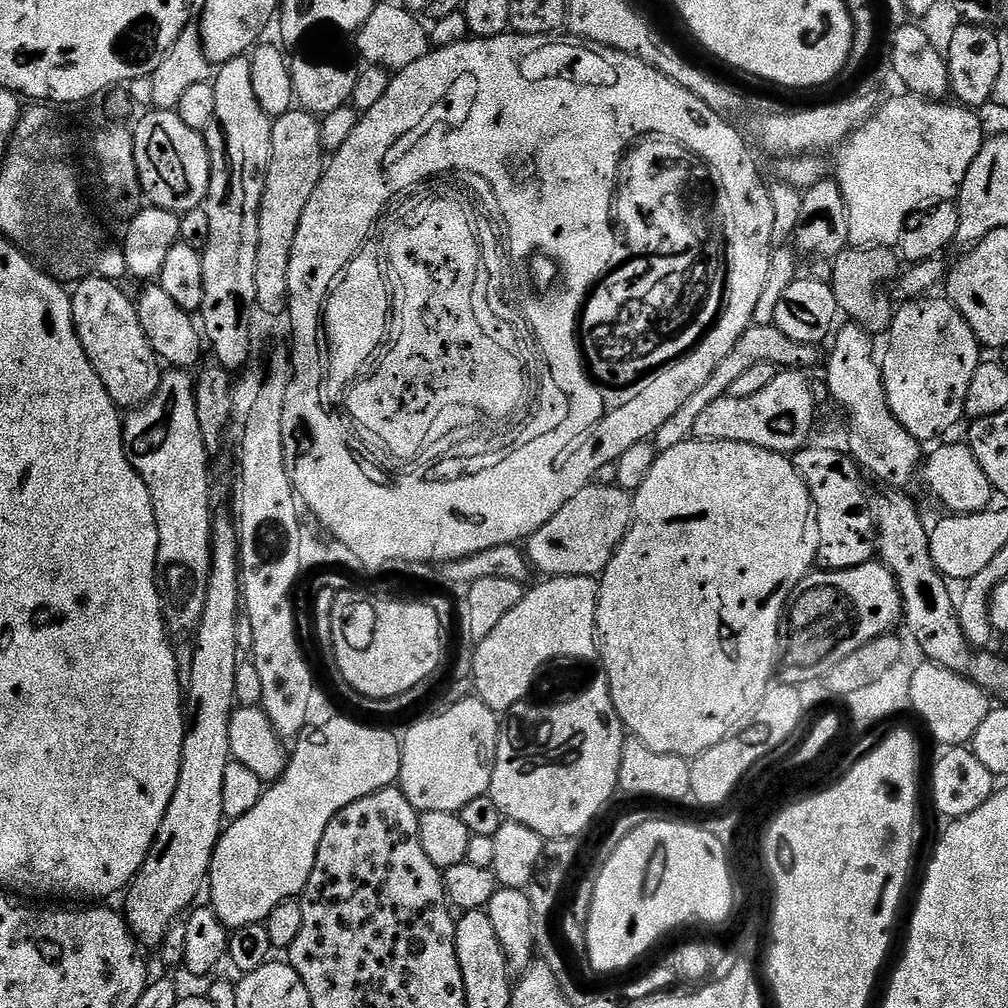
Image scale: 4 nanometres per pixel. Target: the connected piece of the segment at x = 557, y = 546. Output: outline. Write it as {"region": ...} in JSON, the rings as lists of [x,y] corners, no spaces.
{"region":[[[594,483],[578,490],[542,530],[528,537],[526,555],[529,564],[545,577],[590,576],[599,577],[616,547],[624,540],[628,527],[632,525],[633,493],[619,486],[600,486]]]}

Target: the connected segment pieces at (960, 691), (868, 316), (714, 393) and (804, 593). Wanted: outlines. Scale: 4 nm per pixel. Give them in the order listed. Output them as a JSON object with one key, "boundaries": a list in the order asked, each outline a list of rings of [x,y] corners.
{"boundaries":[[[[921,662],[918,670],[914,670],[914,682],[910,682],[910,698],[911,711],[917,712],[924,719],[933,738],[943,746],[967,745],[974,738],[978,726],[986,722],[986,714],[994,707],[988,693],[975,682],[931,662]]],[[[849,246],[845,248],[844,251],[838,253],[837,256],[831,261],[832,277],[830,277],[830,283],[832,289],[834,290],[834,298],[836,299],[837,309],[839,309],[843,315],[845,312],[845,314],[848,315],[847,319],[851,321],[851,323],[859,324],[860,327],[869,334],[877,334],[876,332],[881,332],[881,334],[884,334],[887,333],[892,327],[892,318],[894,315],[894,303],[892,304],[892,288],[894,292],[894,285],[897,283],[898,277],[902,272],[902,267],[900,268],[900,260],[892,252],[895,251],[893,251],[893,249],[888,246],[877,246],[874,248],[857,248],[855,246]]],[[[753,323],[752,327],[746,329],[742,338],[738,338],[734,350],[730,350],[730,354],[726,354],[726,358],[722,358],[718,370],[714,370],[714,374],[710,374],[710,379],[667,422],[662,422],[662,426],[654,437],[657,453],[674,450],[674,446],[693,439],[692,431],[695,423],[698,422],[698,414],[702,414],[702,410],[706,410],[706,406],[710,406],[710,402],[718,402],[718,398],[727,396],[730,386],[734,386],[734,381],[744,371],[758,366],[758,362],[770,362],[778,370],[808,370],[808,367],[815,362],[817,349],[813,345],[799,344],[786,338],[786,334],[782,334],[782,330],[776,327],[775,323],[760,323]]],[[[883,562],[863,564],[857,568],[847,568],[830,572],[813,570],[808,577],[792,592],[784,613],[780,619],[780,647],[778,649],[778,680],[782,684],[805,686],[811,680],[823,681],[832,673],[834,666],[850,654],[854,654],[866,642],[879,636],[887,636],[893,631],[895,624],[902,620],[902,601],[900,586],[896,576]]]]}

